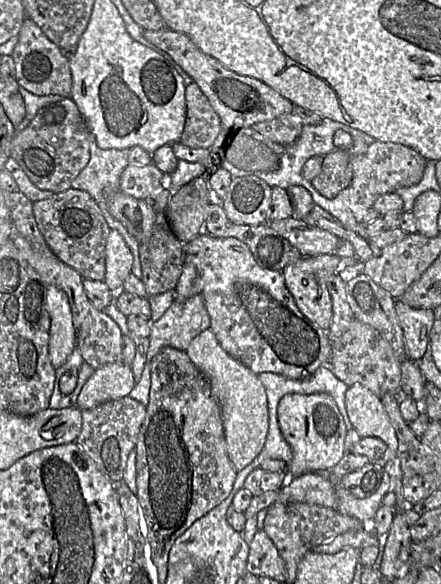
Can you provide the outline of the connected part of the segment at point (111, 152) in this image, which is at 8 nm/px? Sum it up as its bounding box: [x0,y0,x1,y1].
[72,131,142,279]

